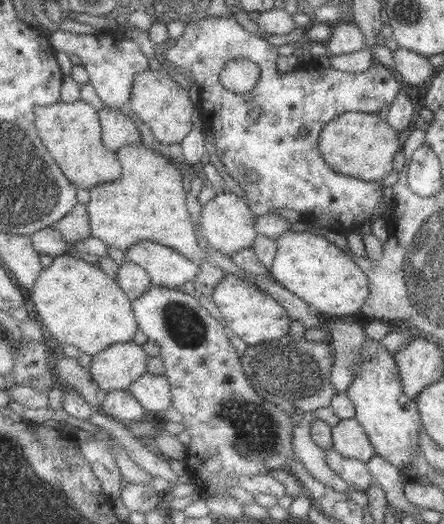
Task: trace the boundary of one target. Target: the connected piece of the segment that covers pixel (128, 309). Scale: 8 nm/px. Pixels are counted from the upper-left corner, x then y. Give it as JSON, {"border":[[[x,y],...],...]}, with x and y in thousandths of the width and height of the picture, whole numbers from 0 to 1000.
{"border":[[[162,483],[122,492],[117,506],[92,521],[68,567],[90,611],[142,660],[167,658],[185,672],[209,679],[239,670],[250,658],[300,653],[311,632],[318,632],[302,574],[284,561],[266,532],[243,525],[225,504],[198,502]]]}

